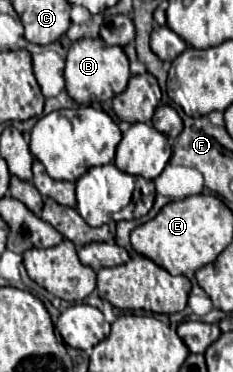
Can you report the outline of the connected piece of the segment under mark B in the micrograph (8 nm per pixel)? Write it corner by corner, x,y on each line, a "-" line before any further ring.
79,39
71,45
65,67
65,89
69,97
79,105
103,103
105,99
119,95
125,91
129,79
129,59
121,47
111,47
103,39

